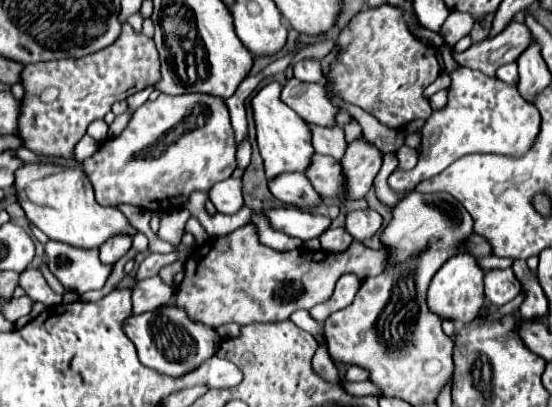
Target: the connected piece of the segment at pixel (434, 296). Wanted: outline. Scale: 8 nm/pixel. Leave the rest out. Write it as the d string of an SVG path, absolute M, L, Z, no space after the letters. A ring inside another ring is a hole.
M456 254L448 258L442 268L434 274L428 288L428 306L442 318L470 322L484 306L484 270L470 254Z

